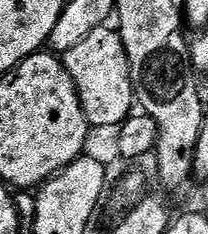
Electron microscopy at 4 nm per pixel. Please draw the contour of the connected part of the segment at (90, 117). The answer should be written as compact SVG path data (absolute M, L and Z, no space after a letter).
M104 27L92 31L87 38L81 39L81 43L77 43L77 47L69 47L69 51L62 54L61 60L65 71L73 79L79 102L85 111L85 119L92 130L111 128L114 130L132 116L137 105L135 84L131 81L131 68L129 67L129 59L125 55L125 43L114 28Z

